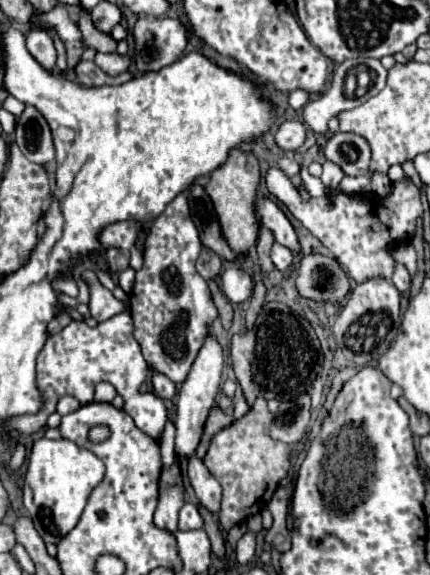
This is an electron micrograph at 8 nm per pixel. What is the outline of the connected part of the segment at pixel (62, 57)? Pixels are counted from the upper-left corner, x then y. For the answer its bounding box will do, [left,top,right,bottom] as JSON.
[48,30,68,72]

